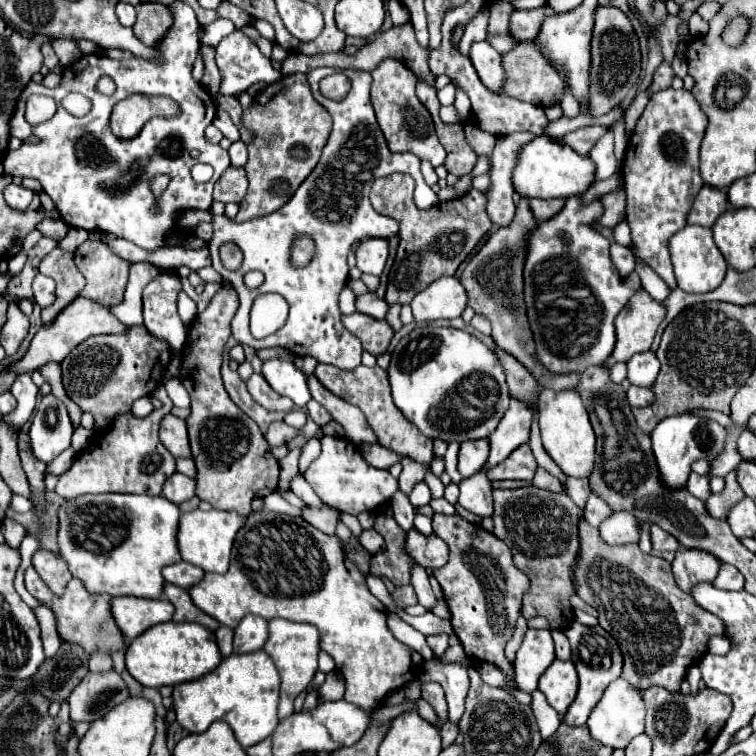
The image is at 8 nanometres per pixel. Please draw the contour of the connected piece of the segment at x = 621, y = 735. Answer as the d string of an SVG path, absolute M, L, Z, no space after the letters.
M617 678L607 686L605 694L601 696L601 702L597 702L597 706L591 710L587 728L591 736L601 744L611 748L625 748L631 742L631 738L643 732L643 720L645 720L645 704L641 692L633 688L629 682L625 682L623 678Z

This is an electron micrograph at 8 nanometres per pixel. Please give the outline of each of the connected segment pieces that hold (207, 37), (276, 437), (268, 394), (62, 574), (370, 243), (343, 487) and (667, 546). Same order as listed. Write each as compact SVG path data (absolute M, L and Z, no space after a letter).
M218 19L208 25L200 26L198 36L201 43L216 47L220 41L235 30L228 19Z
M273 422L273 424L269 426L269 430L267 430L265 438L267 438L269 446L271 446L271 448L275 448L275 446L289 444L297 434L299 434L299 430L297 430L297 428L287 426L285 422Z
M253 374L247 382L247 390L251 392L253 400L259 402L263 408L267 410L275 410L275 412L289 412L295 408L295 404L289 400L289 398L283 398L283 396L277 396L269 382L265 382L265 378L261 378L261 374Z
M45 550L35 552L31 562L33 562L33 568L37 570L37 574L41 576L41 580L49 586L49 590L55 596L61 596L65 592L67 582L73 578L69 574L67 564L59 556L53 556L51 552L45 552Z
M385 238L363 240L355 256L357 256L357 268L361 272L381 276L385 262L389 258L389 242Z
M323 436L321 442L321 456L311 462L303 476L327 506L357 516L361 512L375 512L383 504L387 506L391 502L391 496L399 490L399 486L387 470L379 470L367 464L363 456L357 454L357 450L349 442L345 442L345 438Z
M659 526L651 528L651 542L653 542L653 550L659 550L659 552L663 552L663 550L677 552L681 548L681 544Z

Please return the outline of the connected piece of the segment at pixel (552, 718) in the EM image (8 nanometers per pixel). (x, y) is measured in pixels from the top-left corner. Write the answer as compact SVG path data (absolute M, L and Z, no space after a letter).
M539 690L531 692L531 708L537 718L537 726L541 730L541 736L549 738L557 730L557 726L561 724L561 716L547 704L545 696Z

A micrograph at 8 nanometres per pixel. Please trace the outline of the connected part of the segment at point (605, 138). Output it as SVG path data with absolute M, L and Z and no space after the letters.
M607 128L607 132L597 140L597 144L593 146L593 150L589 152L589 158L595 164L595 182L607 180L615 168L615 156L613 156L613 130Z

